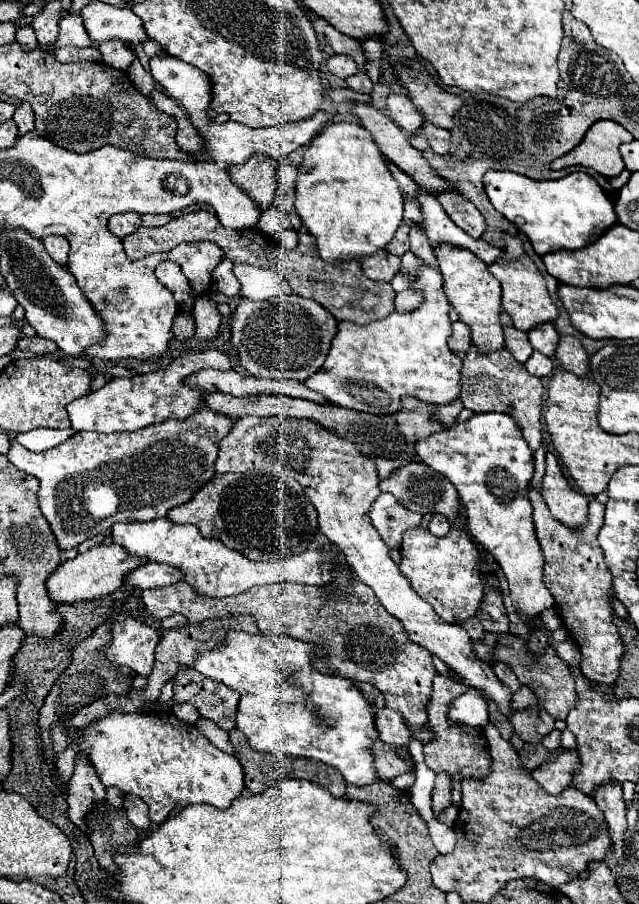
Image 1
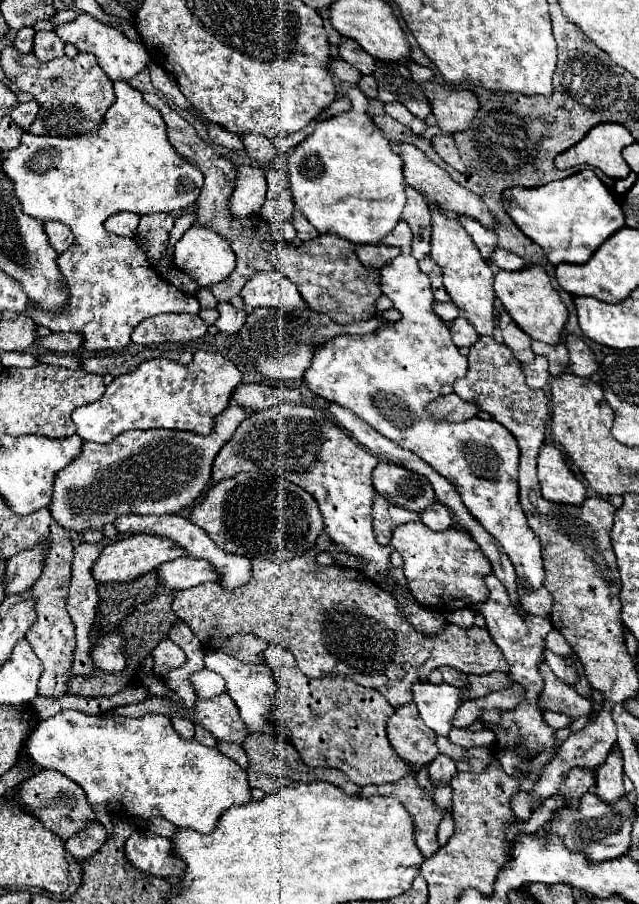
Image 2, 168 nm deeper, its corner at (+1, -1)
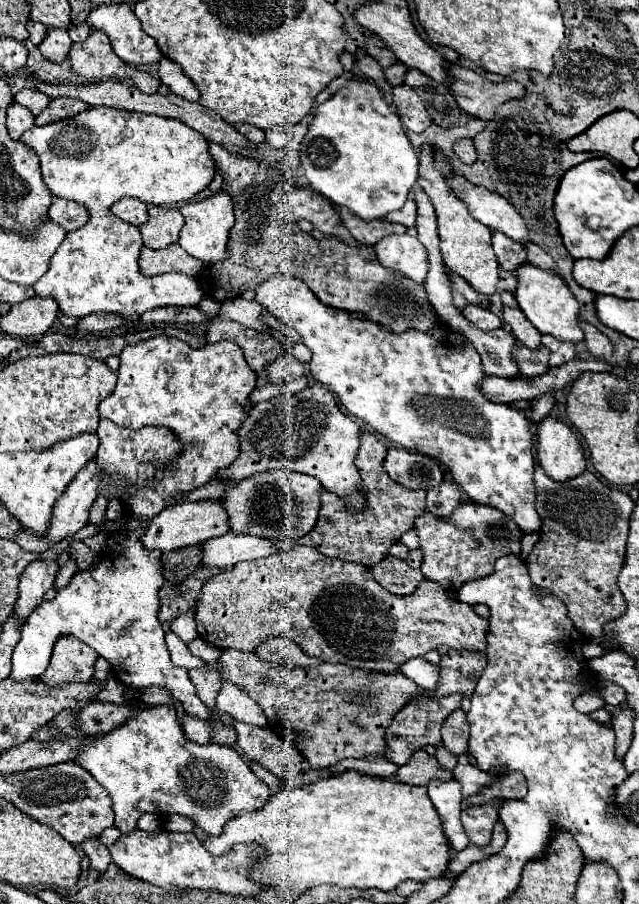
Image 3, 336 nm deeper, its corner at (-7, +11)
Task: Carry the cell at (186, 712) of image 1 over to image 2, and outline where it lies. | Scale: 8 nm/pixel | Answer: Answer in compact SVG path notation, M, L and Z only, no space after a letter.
M174 716L174 718L172 718L172 726L174 726L174 730L176 730L182 738L192 738L192 736L194 736L194 722L188 720L188 718Z

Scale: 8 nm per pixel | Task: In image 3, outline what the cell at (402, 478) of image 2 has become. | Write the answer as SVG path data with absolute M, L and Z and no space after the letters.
M390 448L384 470L388 476L410 490L432 490L442 482L440 464L424 454L404 448Z

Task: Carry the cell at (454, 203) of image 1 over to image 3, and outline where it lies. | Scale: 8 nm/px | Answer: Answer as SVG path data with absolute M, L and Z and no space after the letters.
M492 232L492 246L504 270L516 270L528 262L524 246L520 246L518 242L512 242L510 238L504 238L504 234Z

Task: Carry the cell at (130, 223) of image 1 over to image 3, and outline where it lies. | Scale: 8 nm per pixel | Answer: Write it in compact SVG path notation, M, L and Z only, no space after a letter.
M122 198L112 206L112 214L122 218L124 222L130 222L134 226L140 226L148 220L148 208L138 198Z

